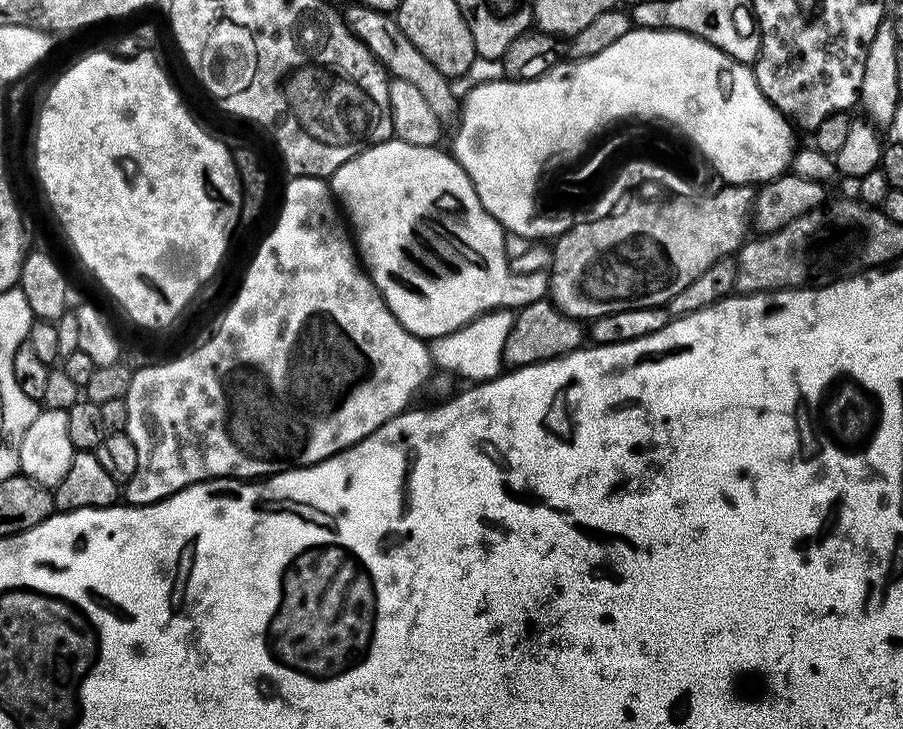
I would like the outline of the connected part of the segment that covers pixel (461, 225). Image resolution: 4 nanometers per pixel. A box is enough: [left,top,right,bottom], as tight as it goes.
[330,138,520,338]

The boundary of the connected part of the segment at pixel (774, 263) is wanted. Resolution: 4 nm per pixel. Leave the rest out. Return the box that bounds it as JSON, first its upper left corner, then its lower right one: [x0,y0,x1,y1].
[736,198,878,294]

